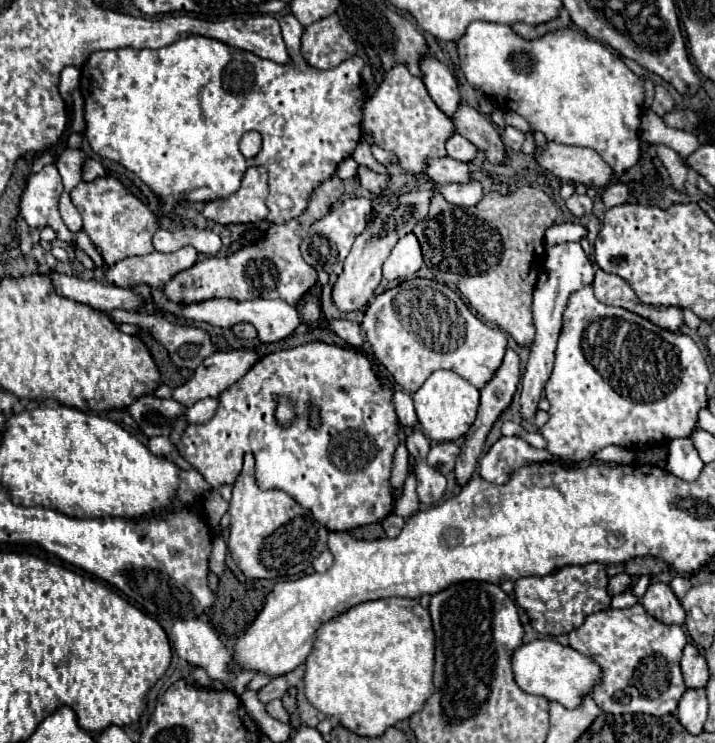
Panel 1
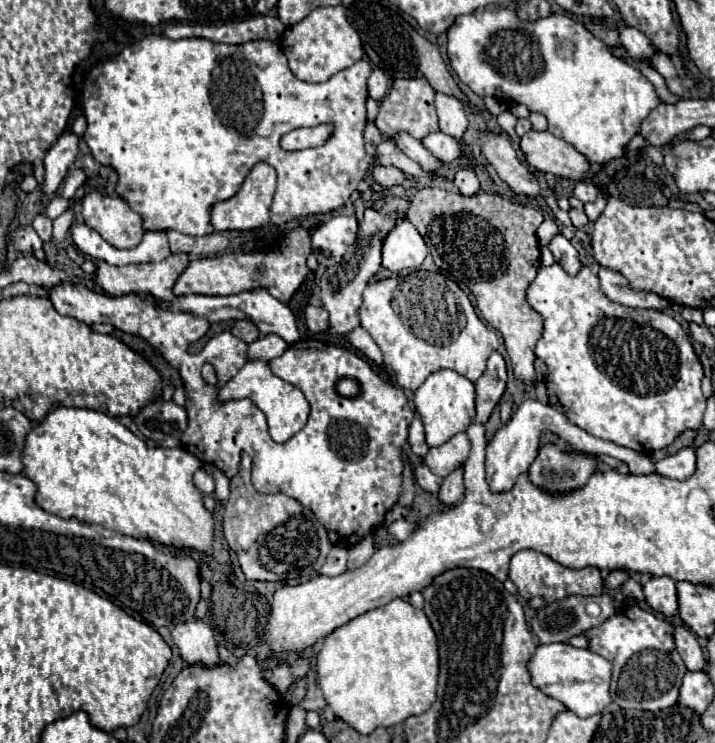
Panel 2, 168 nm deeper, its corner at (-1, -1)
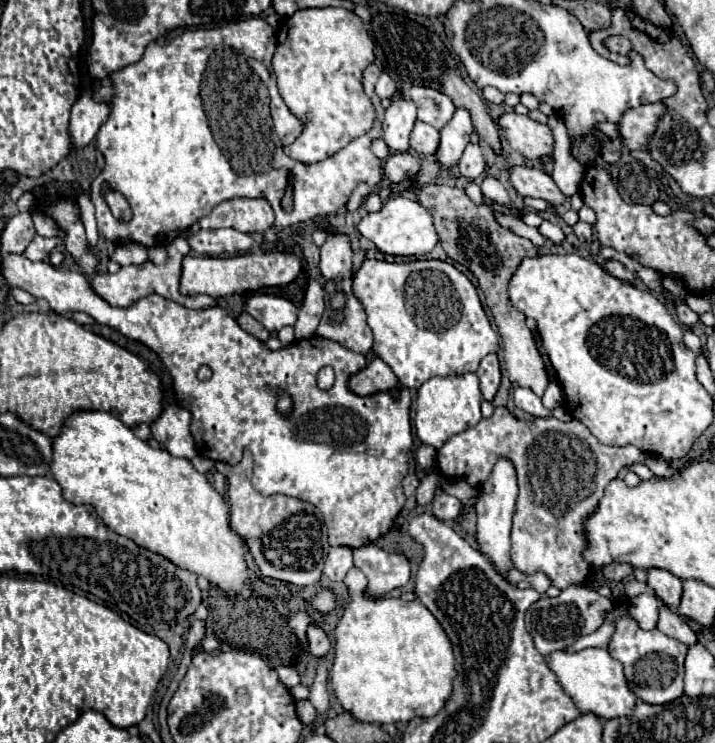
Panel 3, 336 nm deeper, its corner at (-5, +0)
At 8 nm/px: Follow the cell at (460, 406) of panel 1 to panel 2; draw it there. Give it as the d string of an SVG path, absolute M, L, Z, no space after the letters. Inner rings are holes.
M449 369L431 373L425 379L425 383L415 391L413 403L425 425L425 441L429 443L429 447L443 445L455 433L465 431L471 425L471 421L475 419L475 387L473 387L473 383L467 377L463 377L455 371L449 371Z

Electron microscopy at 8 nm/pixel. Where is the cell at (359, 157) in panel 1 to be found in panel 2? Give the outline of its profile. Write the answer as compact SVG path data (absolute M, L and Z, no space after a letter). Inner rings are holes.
M369 121L367 127L365 127L365 151L367 151L369 155L375 155L375 153L377 153L377 145L379 145L381 141L383 141L381 131L377 131L375 123Z

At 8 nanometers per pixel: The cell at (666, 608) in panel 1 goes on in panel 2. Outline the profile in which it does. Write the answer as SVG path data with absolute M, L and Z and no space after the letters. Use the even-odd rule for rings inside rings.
M667 575L651 577L643 585L643 593L645 593L645 601L657 613L661 613L665 617L677 615L677 589L675 589L675 581L671 577L667 577Z

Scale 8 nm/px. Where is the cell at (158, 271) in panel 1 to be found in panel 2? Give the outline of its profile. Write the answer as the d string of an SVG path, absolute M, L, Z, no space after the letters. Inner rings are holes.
M171 253L167 259L163 259L159 263L139 263L139 265L131 263L131 265L123 265L123 267L115 267L105 261L97 261L95 283L103 289L103 293L113 295L113 297L121 297L127 293L151 293L159 301L173 301L175 299L173 285L177 281L177 277L185 271L187 265L189 265L187 253Z

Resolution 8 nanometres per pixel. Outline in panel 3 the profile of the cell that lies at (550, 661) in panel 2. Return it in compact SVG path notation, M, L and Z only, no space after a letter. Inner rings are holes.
M585 648L581 652L565 652L565 650L555 650L547 658L549 670L557 676L557 682L565 690L567 696L573 698L575 706L587 714L593 712L603 720L609 718L621 718L625 714L631 714L637 698L633 698L633 692L629 690L625 676L623 676L623 666L611 658L607 650L601 648Z

